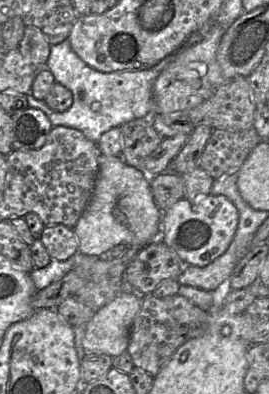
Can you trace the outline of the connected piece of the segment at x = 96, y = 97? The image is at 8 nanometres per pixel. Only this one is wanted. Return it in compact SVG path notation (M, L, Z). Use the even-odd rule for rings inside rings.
M67 39L51 45L46 68L52 73L56 83L71 91L73 102L65 112L52 111L44 101L26 96L29 108L39 109L49 118L53 127L65 126L81 131L86 138L97 143L101 135L112 128L138 118L149 118L153 113L152 87L163 69L177 58L172 53L152 68L141 71L99 72L88 66L71 48Z

